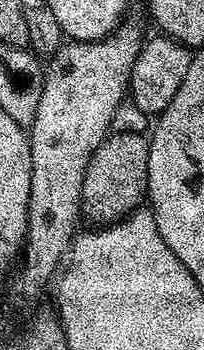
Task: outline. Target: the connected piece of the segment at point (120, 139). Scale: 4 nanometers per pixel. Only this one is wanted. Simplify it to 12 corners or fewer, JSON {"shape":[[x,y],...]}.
{"shape":[[112,132],[90,158],[82,208],[119,222],[145,203],[147,135]]}

